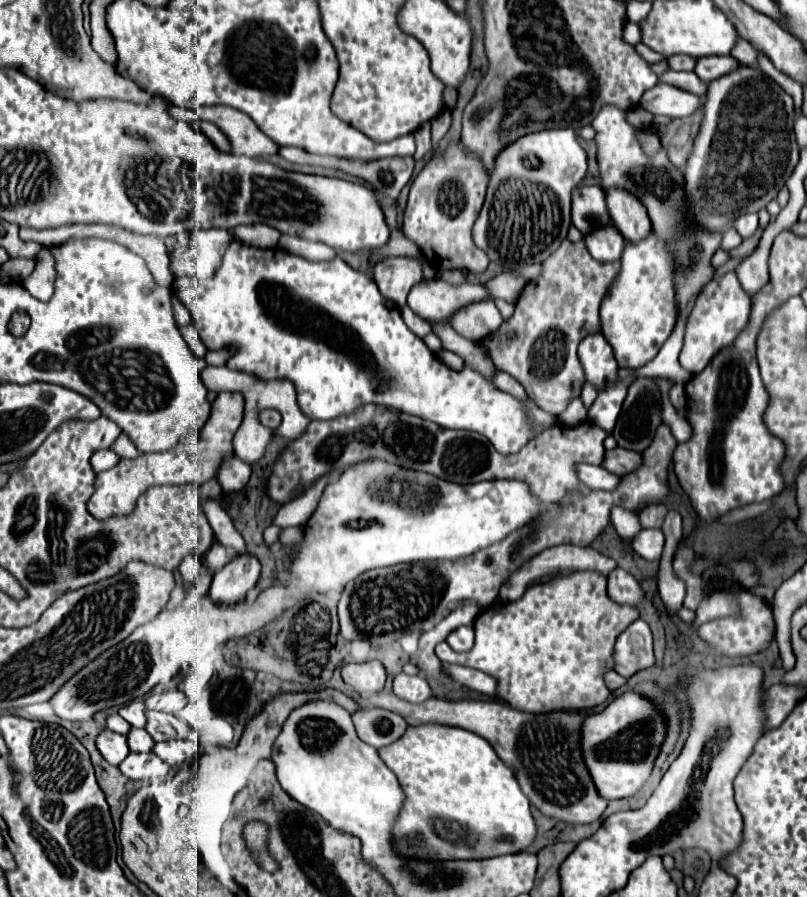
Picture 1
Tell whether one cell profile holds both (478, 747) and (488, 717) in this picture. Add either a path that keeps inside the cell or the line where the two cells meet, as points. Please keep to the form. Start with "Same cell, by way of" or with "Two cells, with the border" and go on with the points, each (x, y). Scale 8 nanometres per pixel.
Two cells, with the border (429, 723), (460, 727), (487, 740), (492, 745), (492, 748), (494, 748), (497, 757), (504, 764), (507, 764), (508, 768), (512, 769), (519, 784)

